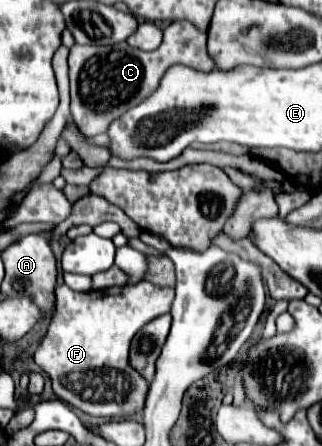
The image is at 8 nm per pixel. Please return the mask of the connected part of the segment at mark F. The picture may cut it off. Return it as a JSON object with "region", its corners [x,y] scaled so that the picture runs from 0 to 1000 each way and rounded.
{"region":[[[444,626],[425,639],[245,657],[189,639],[171,648],[171,666],[165,715],[102,796],[109,814],[152,836],[171,886],[208,908],[332,944],[438,926],[463,859],[407,818],[401,778],[438,733],[525,702],[537,643],[494,643]]]}

